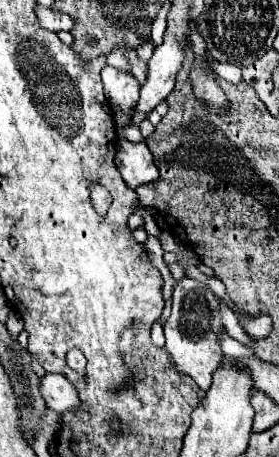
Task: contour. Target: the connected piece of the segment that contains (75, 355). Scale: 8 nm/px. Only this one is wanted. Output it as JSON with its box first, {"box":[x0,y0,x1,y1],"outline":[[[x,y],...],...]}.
{"box":[66,349,87,373],"outline":[[[71,349],[66,355],[67,365],[79,373],[80,373],[80,359],[85,359],[85,367],[86,367],[87,360],[79,349]]]}

